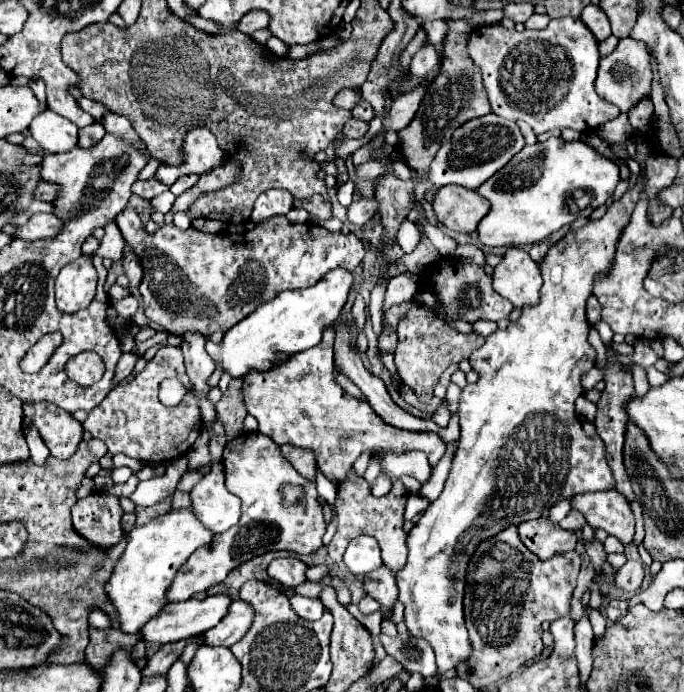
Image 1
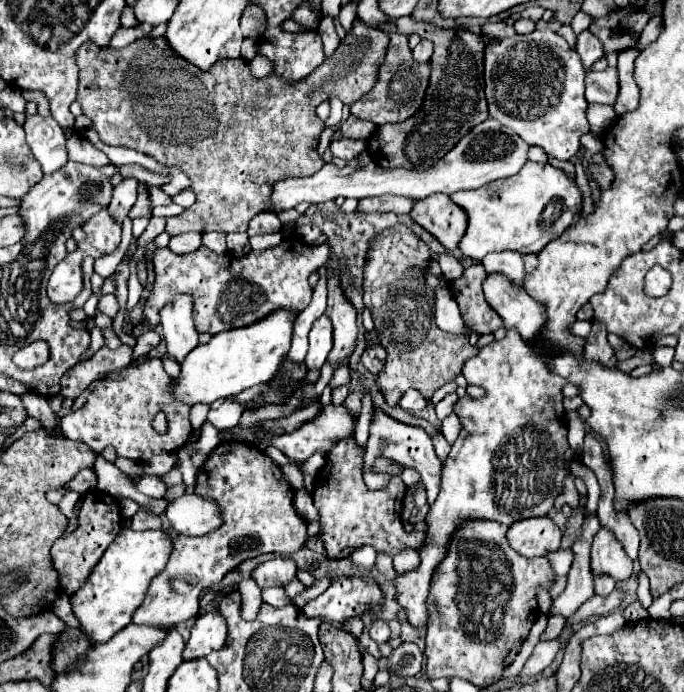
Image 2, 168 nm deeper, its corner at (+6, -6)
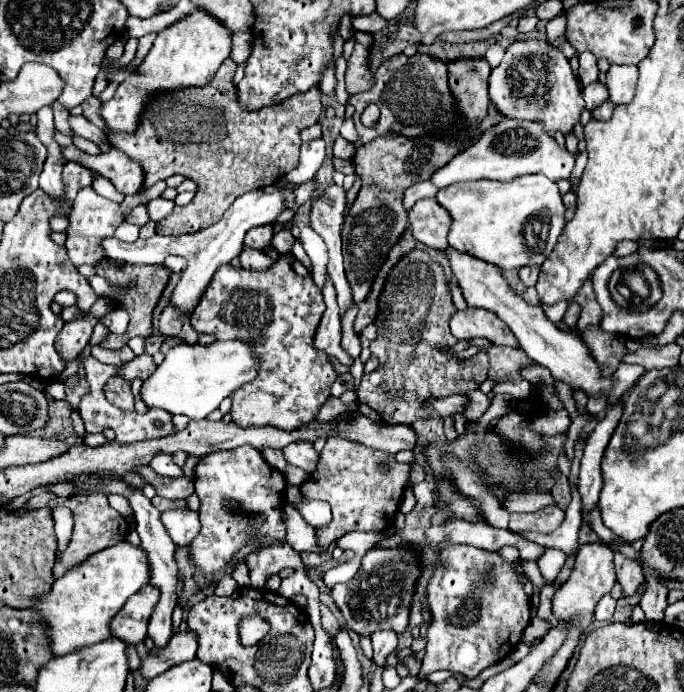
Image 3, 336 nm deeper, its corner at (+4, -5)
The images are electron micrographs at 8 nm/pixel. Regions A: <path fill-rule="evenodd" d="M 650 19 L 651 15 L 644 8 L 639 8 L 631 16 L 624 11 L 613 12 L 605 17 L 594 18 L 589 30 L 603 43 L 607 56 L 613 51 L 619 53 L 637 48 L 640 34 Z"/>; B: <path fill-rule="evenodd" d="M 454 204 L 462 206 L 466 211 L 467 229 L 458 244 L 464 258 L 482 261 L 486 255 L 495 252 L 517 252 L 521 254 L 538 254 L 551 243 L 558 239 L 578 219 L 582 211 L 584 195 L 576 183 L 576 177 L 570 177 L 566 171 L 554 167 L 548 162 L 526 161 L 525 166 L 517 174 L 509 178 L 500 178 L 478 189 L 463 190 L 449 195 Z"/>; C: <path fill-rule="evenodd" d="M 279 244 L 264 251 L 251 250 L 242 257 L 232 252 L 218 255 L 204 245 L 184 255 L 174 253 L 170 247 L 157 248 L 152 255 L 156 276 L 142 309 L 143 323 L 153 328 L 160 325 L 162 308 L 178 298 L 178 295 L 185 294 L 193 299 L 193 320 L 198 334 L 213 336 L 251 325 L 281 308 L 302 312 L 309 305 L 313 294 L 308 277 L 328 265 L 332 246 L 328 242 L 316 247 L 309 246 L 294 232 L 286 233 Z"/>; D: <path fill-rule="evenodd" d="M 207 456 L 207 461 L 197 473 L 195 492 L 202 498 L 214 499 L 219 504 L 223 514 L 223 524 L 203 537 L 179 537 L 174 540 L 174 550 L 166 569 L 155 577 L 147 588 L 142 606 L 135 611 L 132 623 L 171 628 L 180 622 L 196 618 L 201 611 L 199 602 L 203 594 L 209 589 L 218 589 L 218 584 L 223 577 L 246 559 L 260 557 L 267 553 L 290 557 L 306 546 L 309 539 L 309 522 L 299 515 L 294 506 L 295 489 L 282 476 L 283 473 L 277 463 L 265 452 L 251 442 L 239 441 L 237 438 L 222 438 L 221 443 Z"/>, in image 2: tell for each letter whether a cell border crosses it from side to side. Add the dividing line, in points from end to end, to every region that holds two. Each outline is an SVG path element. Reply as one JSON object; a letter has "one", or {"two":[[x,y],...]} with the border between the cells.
{"A":"one","B":"one","C":"one","D":"one"}

